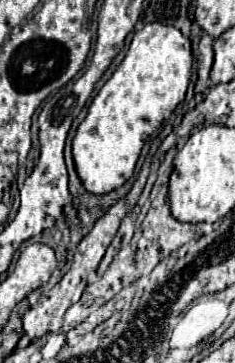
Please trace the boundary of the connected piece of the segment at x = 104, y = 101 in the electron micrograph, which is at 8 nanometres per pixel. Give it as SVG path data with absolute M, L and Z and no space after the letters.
M151 22L151 24L145 24L139 32L135 32L123 62L93 98L87 118L79 124L77 134L73 138L75 168L83 186L91 194L107 194L123 186L133 176L133 170L145 140L173 114L177 104L185 100L185 92L191 80L191 64L193 64L191 42L177 28Z

